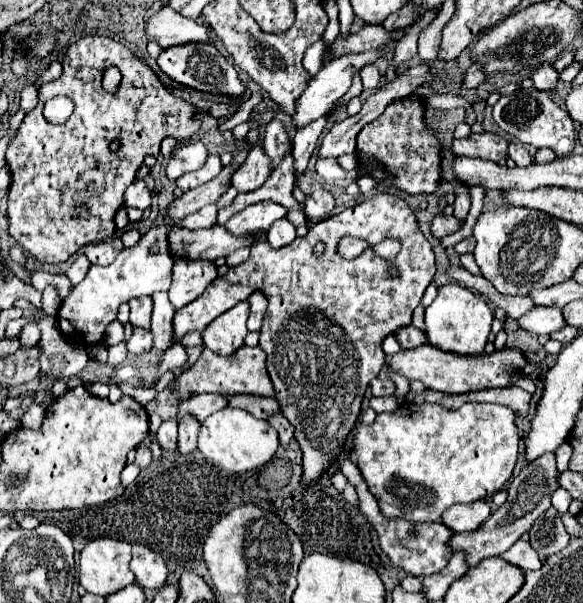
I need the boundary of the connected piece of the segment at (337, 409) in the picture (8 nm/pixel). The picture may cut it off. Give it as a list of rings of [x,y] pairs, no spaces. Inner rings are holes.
[[[377,192],[361,204],[313,224],[307,236],[295,238],[285,248],[273,250],[267,242],[255,244],[251,248],[249,260],[235,268],[229,268],[229,272],[221,280],[215,280],[197,300],[175,312],[173,342],[181,342],[187,332],[203,332],[217,316],[227,312],[237,302],[247,300],[253,290],[261,290],[267,296],[269,308],[261,326],[259,346],[267,354],[267,372],[275,388],[275,400],[281,404],[283,416],[293,424],[295,438],[303,452],[301,480],[303,484],[313,486],[343,454],[347,436],[357,424],[365,390],[385,366],[385,352],[381,348],[383,338],[387,334],[393,334],[397,328],[411,324],[411,314],[421,302],[425,288],[431,284],[433,274],[433,248],[419,230],[415,210],[391,192]],[[343,236],[363,238],[369,242],[369,248],[359,258],[343,260],[337,254],[337,242]],[[385,238],[399,238],[403,242],[401,252],[393,260],[383,260],[373,252],[373,246]],[[317,242],[327,244],[327,250],[321,258],[313,256]]]

